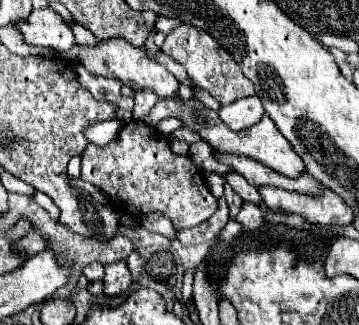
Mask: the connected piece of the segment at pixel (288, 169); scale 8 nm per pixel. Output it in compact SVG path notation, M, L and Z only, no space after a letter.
M171 98L171 100L157 100L157 104L153 106L153 110L141 120L143 124L155 128L157 122L161 122L163 118L179 118L183 122L183 128L189 128L189 130L195 130L197 134L201 134L201 140L209 142L213 146L213 150L217 152L223 152L223 154L243 154L243 156L249 156L253 160L259 160L261 164L273 168L275 172L287 176L287 178L297 178L303 170L305 170L305 164L303 160L295 154L295 150L291 148L291 144L287 142L287 138L283 138L283 134L277 130L275 122L265 114L261 118L259 124L247 128L247 130L231 130L227 128L219 114L211 108L207 108L203 102L195 100L195 98L189 98L189 100L181 100L181 98Z

